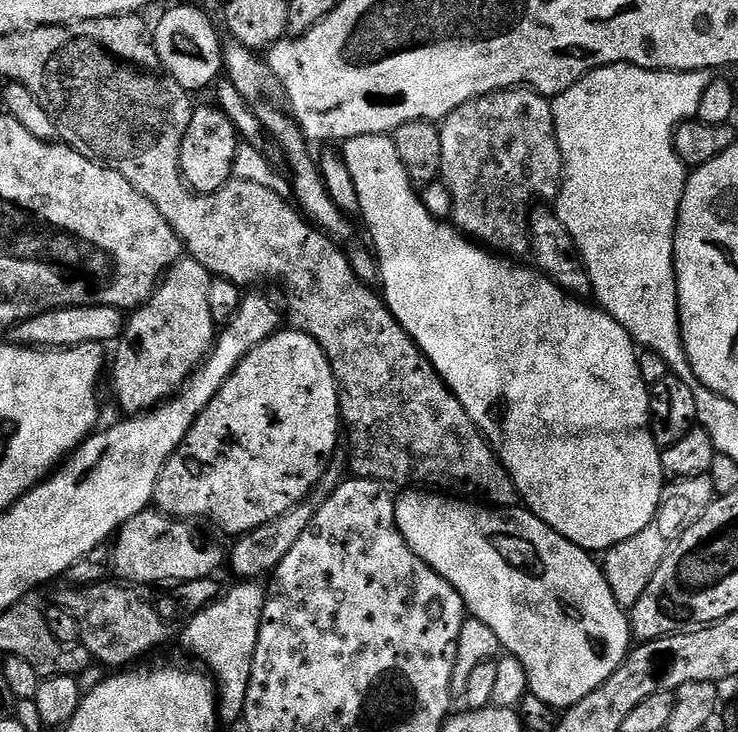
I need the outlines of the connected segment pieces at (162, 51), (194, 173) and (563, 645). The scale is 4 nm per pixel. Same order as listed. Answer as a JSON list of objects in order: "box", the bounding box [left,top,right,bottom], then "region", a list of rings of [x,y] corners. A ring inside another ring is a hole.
[{"box":[154,8,224,93],"region":[[[172,8],[154,24],[154,43],[160,59],[160,67],[189,93],[199,88],[211,89],[221,79],[224,67],[224,48],[204,12],[196,8]]]},{"box":[180,107,242,196],"region":[[[197,107],[192,114],[192,121],[186,130],[186,138],[182,142],[180,151],[180,172],[184,175],[184,182],[193,193],[201,192],[208,196],[211,192],[220,192],[228,184],[228,179],[233,179],[236,170],[236,155],[240,153],[242,139],[235,128],[234,122],[222,111],[213,110],[207,112],[206,109]]]},{"box":[395,490,634,710],"region":[[[404,490],[399,495],[395,497],[396,525],[406,546],[410,546],[412,553],[418,558],[422,558],[422,562],[431,566],[442,579],[450,582],[450,586],[454,586],[454,590],[462,598],[471,619],[481,620],[486,626],[490,626],[490,630],[498,638],[501,649],[507,655],[514,656],[518,662],[522,662],[528,675],[528,687],[531,695],[537,696],[544,705],[553,710],[570,709],[578,702],[582,702],[582,698],[586,698],[586,694],[598,690],[598,686],[602,686],[602,682],[606,682],[606,678],[610,678],[610,674],[614,674],[614,670],[618,670],[618,666],[622,666],[622,662],[634,644],[630,616],[614,598],[604,577],[603,567],[593,553],[562,538],[562,534],[558,534],[550,526],[546,526],[546,522],[539,520],[533,512],[529,512],[523,506],[507,510],[486,508],[479,504],[469,504],[467,500],[457,500],[450,496],[437,494],[431,490]]]}]

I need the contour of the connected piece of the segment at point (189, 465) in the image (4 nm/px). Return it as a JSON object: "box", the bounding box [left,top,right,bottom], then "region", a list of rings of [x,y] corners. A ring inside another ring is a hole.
{"box":[154,331,342,538],"region":[[[276,331],[269,340],[264,340],[258,346],[254,346],[254,350],[250,350],[246,354],[246,358],[242,358],[242,362],[234,370],[234,374],[230,374],[230,378],[226,378],[226,382],[218,390],[218,394],[214,394],[210,406],[206,406],[206,410],[202,410],[202,414],[196,416],[192,429],[186,434],[186,438],[180,443],[176,453],[166,462],[166,466],[161,470],[156,483],[156,495],[154,497],[155,507],[165,516],[189,522],[196,522],[199,516],[205,516],[206,519],[213,520],[222,531],[229,532],[232,538],[239,538],[256,528],[261,528],[263,524],[274,522],[276,518],[286,514],[291,508],[305,503],[310,494],[315,493],[320,480],[333,463],[332,455],[336,452],[336,443],[339,440],[341,443],[342,440],[340,392],[336,389],[334,370],[326,358],[322,346],[318,346],[318,342],[314,338],[310,338],[305,332],[284,331]]]}

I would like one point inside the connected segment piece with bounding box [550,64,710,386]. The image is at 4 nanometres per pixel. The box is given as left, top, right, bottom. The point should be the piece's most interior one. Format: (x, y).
(620, 194)

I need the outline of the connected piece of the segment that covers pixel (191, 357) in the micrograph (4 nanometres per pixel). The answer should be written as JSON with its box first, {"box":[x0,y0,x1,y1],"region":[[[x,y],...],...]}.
{"box":[110,258,218,416],"region":[[[181,258],[168,269],[152,293],[152,299],[127,317],[123,333],[114,344],[116,357],[110,360],[110,376],[112,372],[116,400],[124,414],[138,416],[173,399],[193,372],[207,360],[218,339],[218,326],[210,318],[210,282],[213,278],[212,273],[207,272],[197,260]]]}

